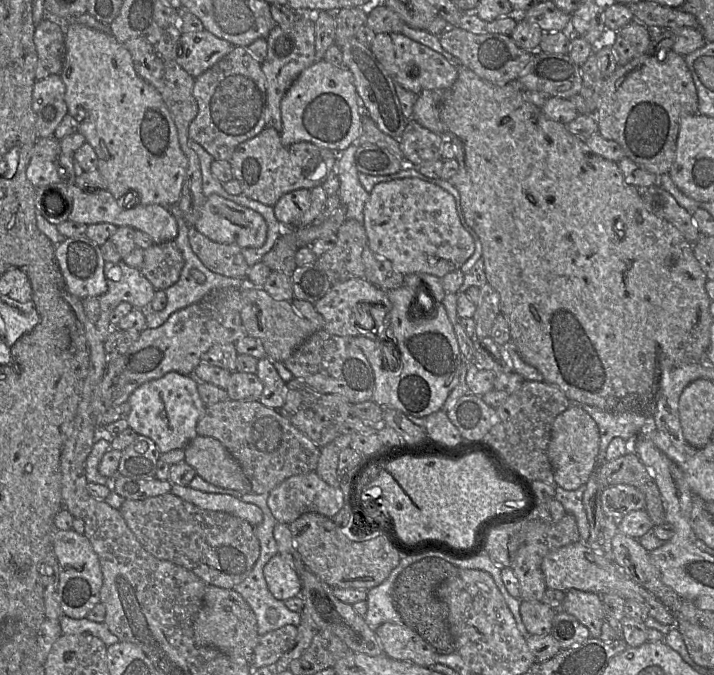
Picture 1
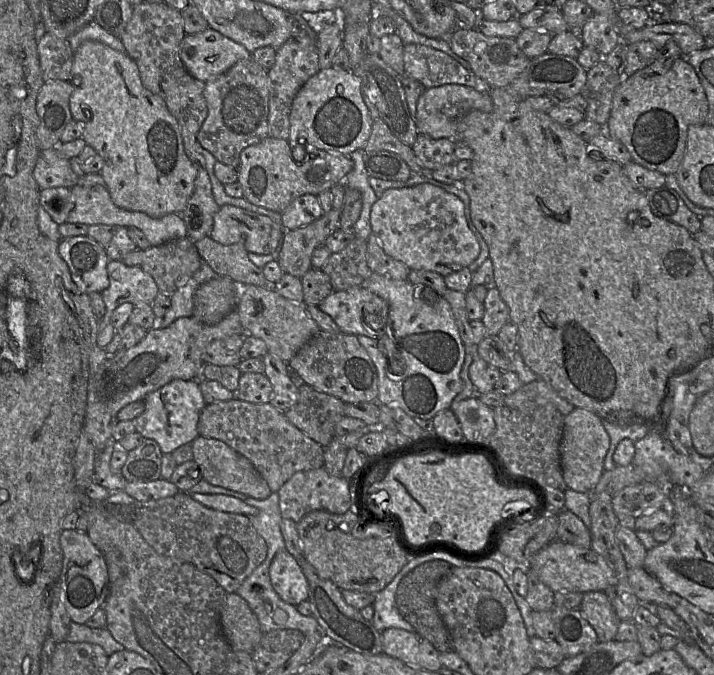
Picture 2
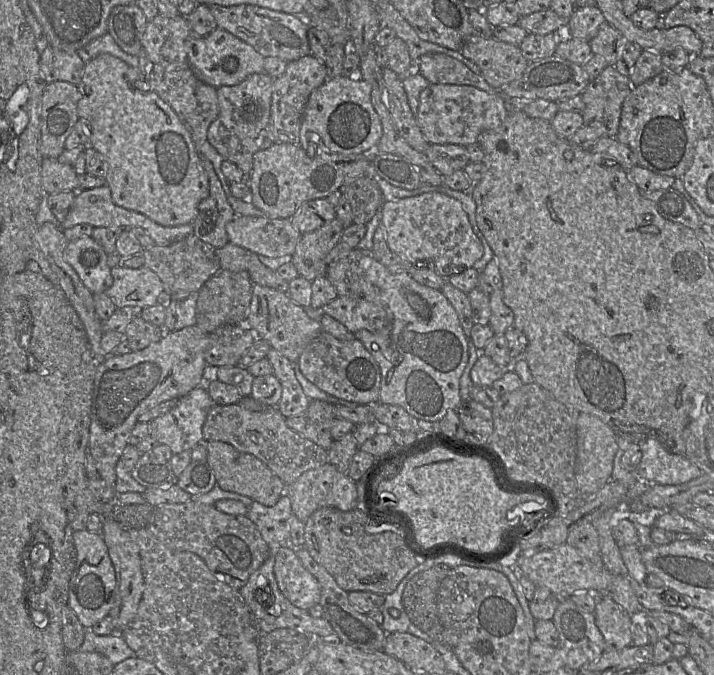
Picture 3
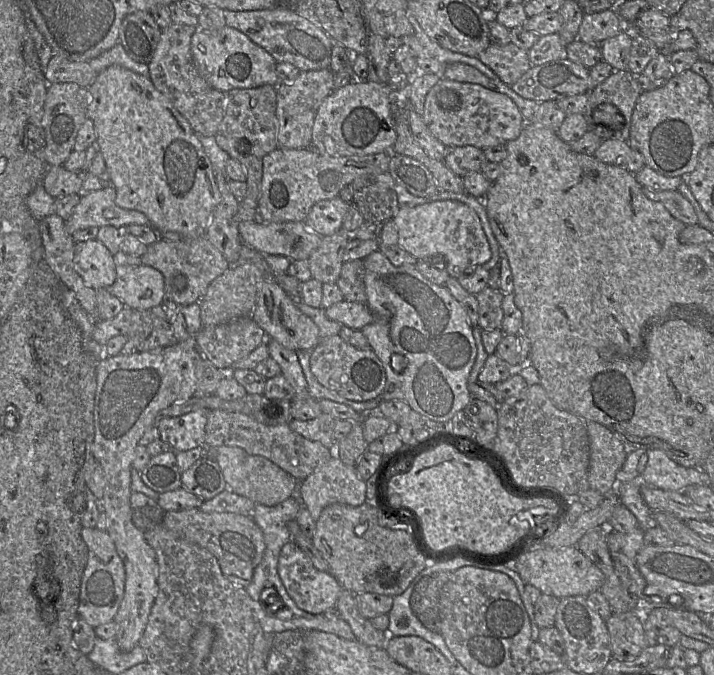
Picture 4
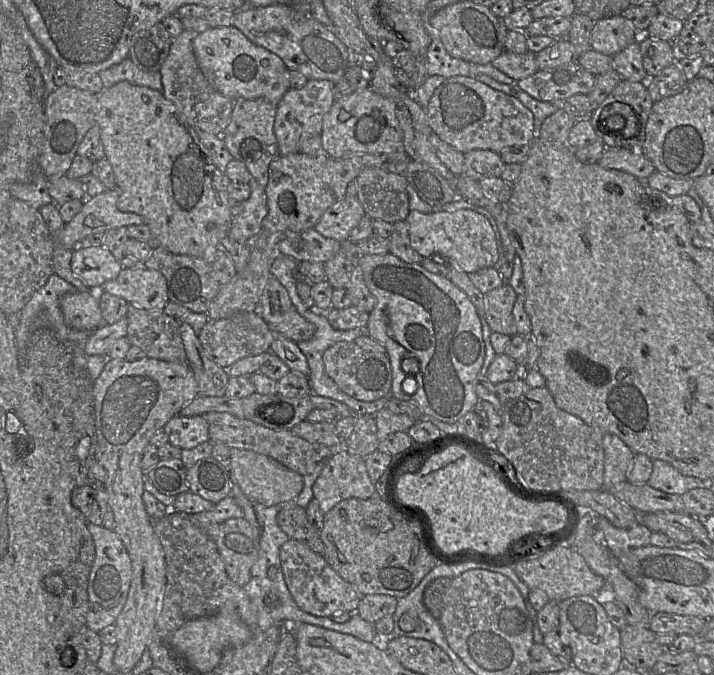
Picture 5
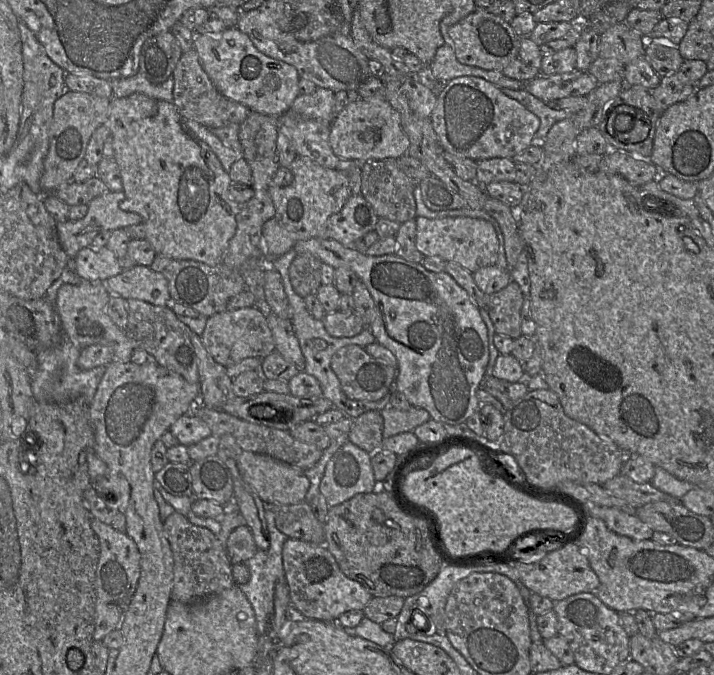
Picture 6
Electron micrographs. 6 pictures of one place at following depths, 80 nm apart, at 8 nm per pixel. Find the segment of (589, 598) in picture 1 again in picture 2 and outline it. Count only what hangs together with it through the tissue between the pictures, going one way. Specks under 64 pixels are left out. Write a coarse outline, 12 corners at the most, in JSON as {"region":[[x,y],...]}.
{"region":[[605,591],[583,593],[579,610],[598,641],[621,621]]}

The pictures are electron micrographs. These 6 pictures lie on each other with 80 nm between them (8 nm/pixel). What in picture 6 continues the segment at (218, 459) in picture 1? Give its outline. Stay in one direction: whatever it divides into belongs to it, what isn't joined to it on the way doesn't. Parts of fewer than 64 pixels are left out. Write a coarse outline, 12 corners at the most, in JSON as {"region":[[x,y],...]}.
{"region":[[242,451],[243,480],[266,505],[300,504],[310,481],[302,469]]}

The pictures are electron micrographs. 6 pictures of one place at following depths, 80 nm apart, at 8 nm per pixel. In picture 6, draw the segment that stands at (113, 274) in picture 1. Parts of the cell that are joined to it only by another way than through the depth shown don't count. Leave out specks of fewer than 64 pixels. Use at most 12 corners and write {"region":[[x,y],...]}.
{"region":[[136,265],[103,281],[112,296],[169,306],[165,276]]}

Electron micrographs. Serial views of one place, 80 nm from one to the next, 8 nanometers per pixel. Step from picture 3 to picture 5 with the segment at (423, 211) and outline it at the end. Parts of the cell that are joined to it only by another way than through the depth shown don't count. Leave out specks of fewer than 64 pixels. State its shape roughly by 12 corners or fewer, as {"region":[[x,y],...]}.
{"region":[[459,209],[405,221],[423,258],[440,255],[467,274],[498,259],[494,230]]}

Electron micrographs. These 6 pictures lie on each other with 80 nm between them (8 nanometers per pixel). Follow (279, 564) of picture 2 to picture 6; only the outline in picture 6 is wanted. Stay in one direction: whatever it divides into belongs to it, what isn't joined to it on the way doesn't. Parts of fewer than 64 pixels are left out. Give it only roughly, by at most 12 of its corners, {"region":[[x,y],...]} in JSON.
{"region":[[289,538],[282,558],[303,618],[337,623],[373,598],[325,545]]}

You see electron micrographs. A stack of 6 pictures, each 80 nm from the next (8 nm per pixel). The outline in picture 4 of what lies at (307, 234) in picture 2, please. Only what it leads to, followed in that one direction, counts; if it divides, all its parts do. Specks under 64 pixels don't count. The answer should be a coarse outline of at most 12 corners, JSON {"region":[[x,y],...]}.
{"region":[[341,228],[322,236],[308,259],[315,280],[336,284],[350,241]]}

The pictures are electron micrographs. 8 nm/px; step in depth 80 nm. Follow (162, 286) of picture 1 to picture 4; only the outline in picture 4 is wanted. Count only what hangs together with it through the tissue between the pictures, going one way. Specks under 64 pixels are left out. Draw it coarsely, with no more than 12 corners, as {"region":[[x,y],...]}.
{"region":[[205,237],[148,246],[165,297],[199,302],[230,263]]}

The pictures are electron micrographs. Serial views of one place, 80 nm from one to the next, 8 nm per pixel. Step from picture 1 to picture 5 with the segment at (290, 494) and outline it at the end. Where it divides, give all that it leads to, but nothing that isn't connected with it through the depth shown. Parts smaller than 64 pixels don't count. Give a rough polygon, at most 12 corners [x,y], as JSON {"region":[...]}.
{"region":[[344,448],[312,490],[323,514],[346,499],[378,497],[364,458]]}

